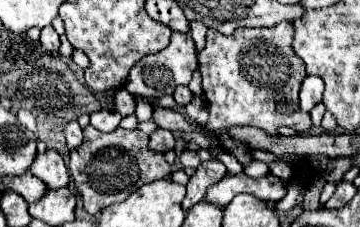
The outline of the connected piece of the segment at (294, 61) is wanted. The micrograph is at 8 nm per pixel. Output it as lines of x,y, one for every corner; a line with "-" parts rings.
282,21
270,29
236,29
232,35
222,35
208,29
206,47
198,53
202,73
202,89
208,101
210,119
206,123
208,137
234,155
242,165
252,161
254,149
228,133
236,125
252,125
278,137
278,127
290,125
296,131
310,131
312,121
308,113
300,111
298,91
306,77
304,61
292,51
294,25

